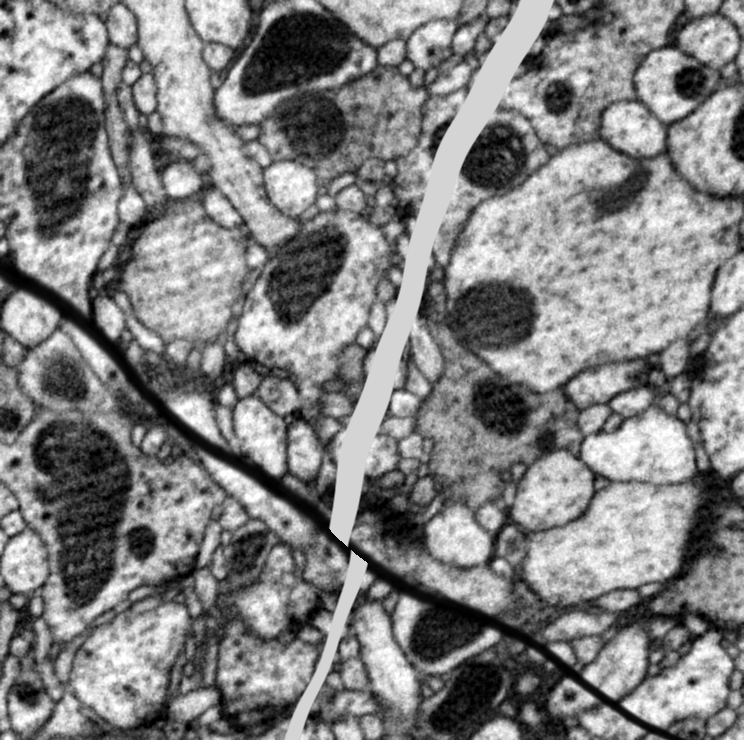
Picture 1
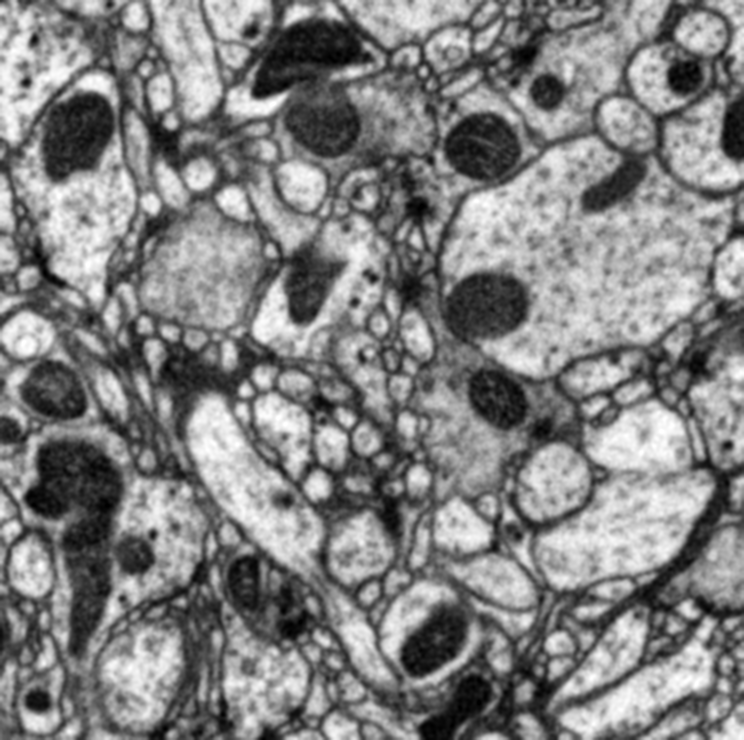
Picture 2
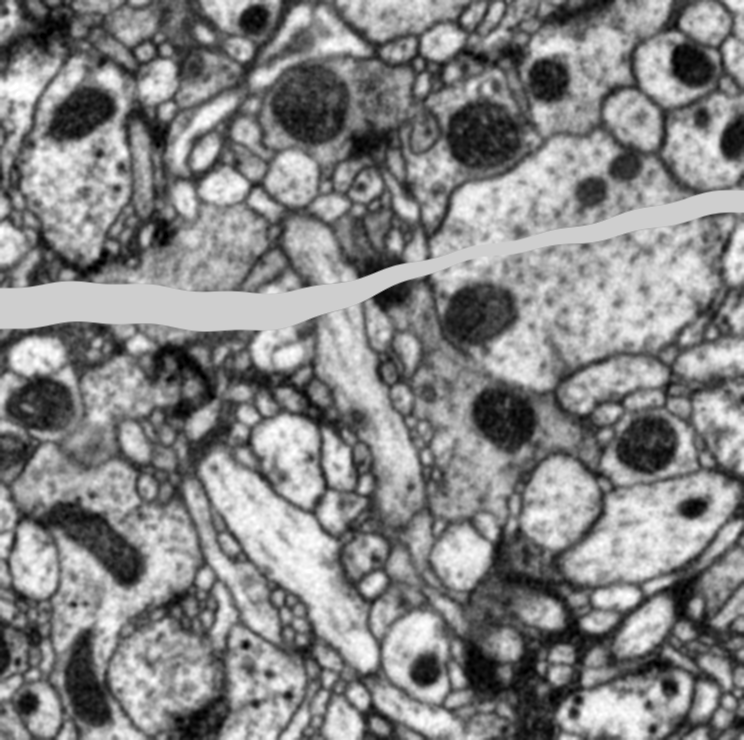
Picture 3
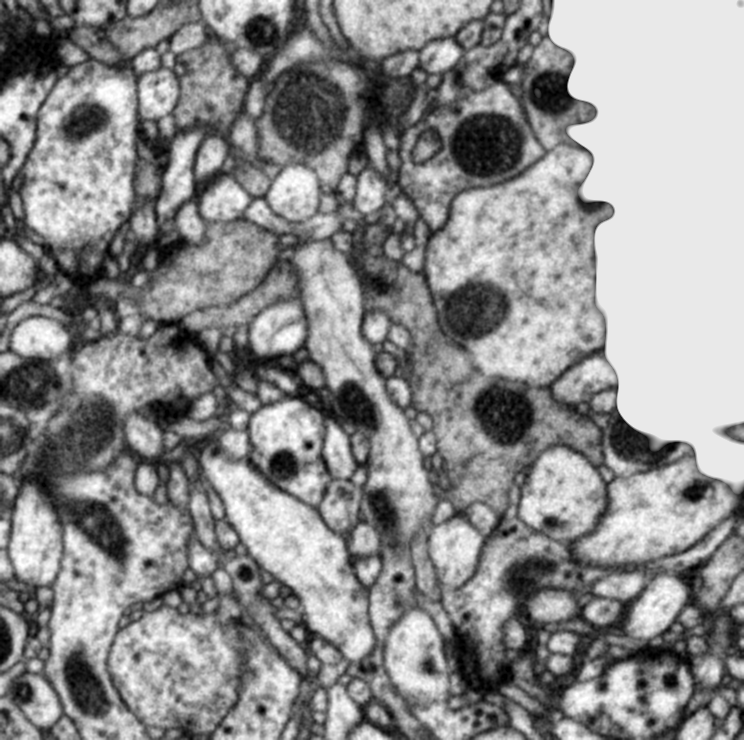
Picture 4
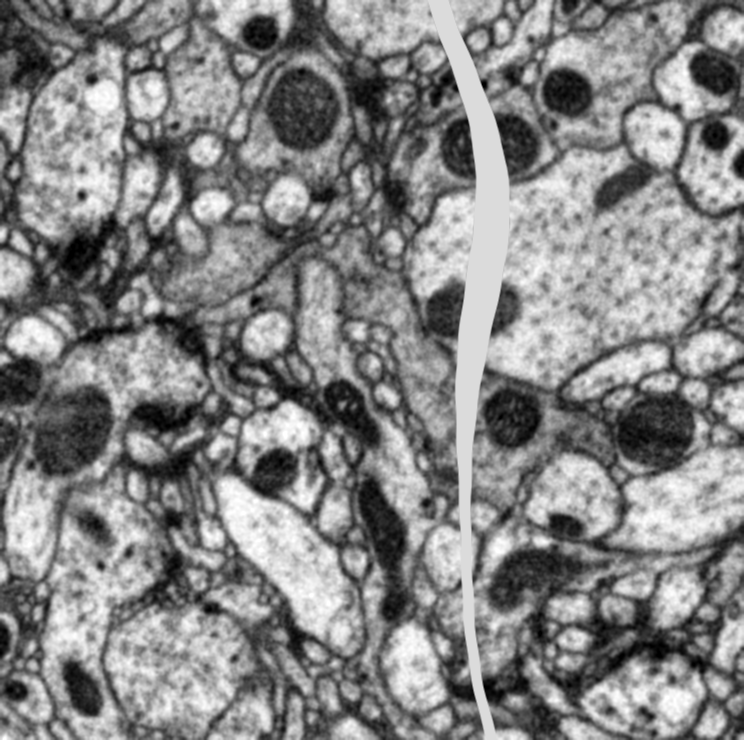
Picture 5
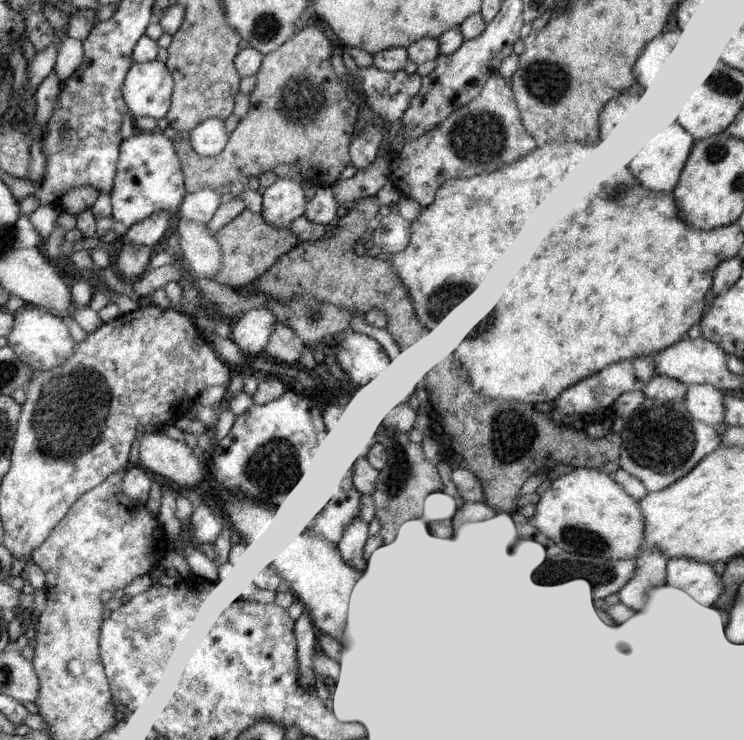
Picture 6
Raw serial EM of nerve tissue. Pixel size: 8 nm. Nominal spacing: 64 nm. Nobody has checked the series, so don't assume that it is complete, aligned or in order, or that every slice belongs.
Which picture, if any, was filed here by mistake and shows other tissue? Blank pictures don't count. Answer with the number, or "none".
none

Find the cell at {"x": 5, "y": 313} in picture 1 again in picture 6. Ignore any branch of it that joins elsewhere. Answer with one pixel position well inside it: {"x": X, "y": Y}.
{"x": 40, "y": 339}

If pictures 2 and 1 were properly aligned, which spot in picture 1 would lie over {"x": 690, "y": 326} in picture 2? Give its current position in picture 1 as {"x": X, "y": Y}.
{"x": 693, "y": 333}

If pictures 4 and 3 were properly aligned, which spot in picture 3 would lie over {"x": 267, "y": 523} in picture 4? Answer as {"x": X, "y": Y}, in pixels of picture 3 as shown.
{"x": 268, "y": 534}

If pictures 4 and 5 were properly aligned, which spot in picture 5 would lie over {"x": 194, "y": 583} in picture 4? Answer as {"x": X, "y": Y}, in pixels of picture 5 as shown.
{"x": 184, "y": 584}

